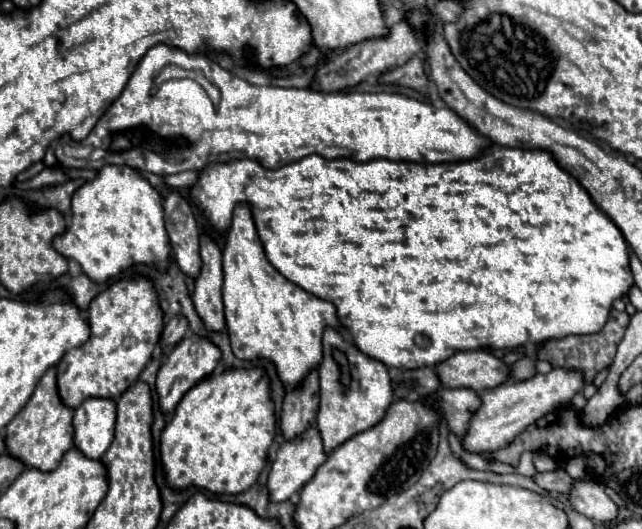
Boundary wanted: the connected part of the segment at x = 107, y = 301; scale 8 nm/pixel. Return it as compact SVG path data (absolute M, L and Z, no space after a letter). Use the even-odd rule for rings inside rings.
M143 277L121 279L99 293L89 305L91 337L85 345L71 349L57 365L57 389L69 409L77 409L89 397L119 399L149 363L163 329L163 313L151 281Z

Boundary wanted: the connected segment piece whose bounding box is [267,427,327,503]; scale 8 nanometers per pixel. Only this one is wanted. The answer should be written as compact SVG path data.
M309 427L299 439L295 441L285 441L277 453L277 459L271 465L271 473L267 477L267 489L269 489L269 501L287 501L291 495L295 495L307 481L313 479L317 467L325 463L327 455L323 451L321 435L315 427Z

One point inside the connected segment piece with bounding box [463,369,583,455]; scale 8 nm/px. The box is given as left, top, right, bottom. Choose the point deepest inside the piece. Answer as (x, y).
(506, 410)

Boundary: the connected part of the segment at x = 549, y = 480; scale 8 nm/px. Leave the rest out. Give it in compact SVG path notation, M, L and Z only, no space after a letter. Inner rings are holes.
M559 467L557 471L549 471L549 473L537 473L531 477L541 489L545 491L555 491L555 493L567 493L567 489L571 489L571 477L569 473Z

